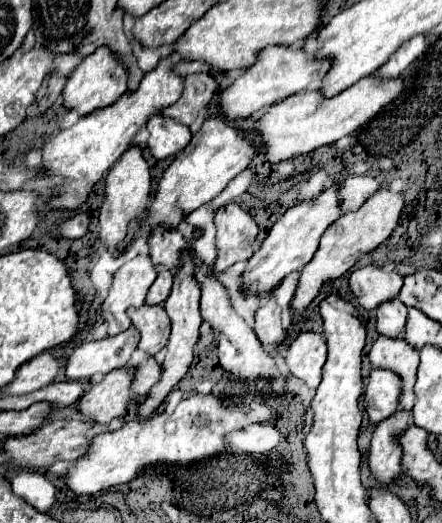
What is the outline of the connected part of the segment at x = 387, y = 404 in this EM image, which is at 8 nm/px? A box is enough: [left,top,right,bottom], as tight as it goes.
[364,369,402,425]

